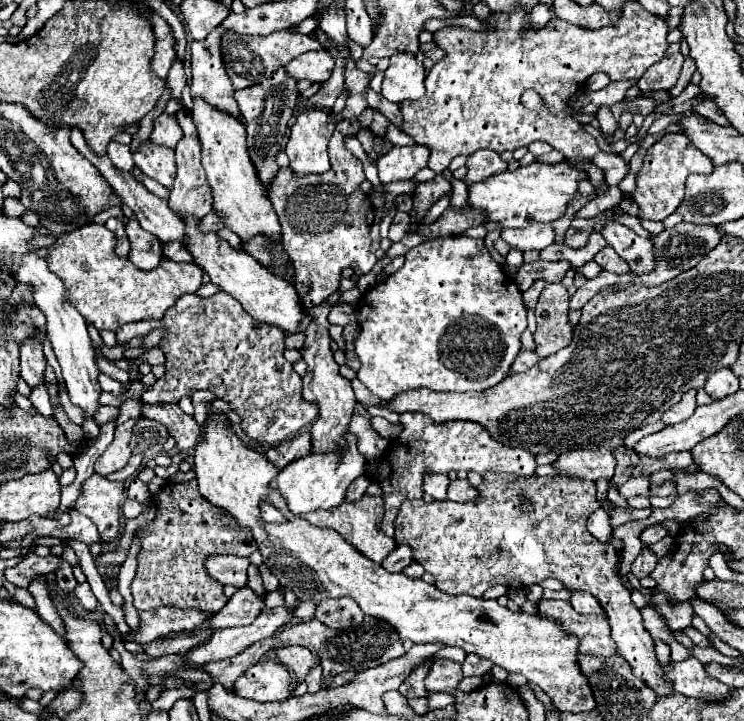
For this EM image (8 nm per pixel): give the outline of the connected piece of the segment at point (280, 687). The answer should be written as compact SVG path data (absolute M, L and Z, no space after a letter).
M262 660L250 666L236 682L234 692L242 698L258 702L282 702L294 694L292 674L288 668L274 660Z

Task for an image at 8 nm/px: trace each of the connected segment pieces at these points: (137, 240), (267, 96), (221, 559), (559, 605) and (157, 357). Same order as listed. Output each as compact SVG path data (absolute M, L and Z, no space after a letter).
M134 216L126 224L126 234L132 244L130 262L140 270L156 268L162 260L162 242L158 242L158 238L154 238L150 232L142 230Z
M276 70L272 78L268 78L266 82L260 82L258 86L250 86L244 90L238 90L234 94L238 108L240 108L240 116L244 118L244 126L248 132L246 144L248 144L248 154L252 158L252 164L256 168L258 180L262 182L262 186L266 188L266 194L270 190L270 182L274 180L274 174L278 174L280 166L276 164L276 154L280 152L280 144L282 138L288 132L288 120L294 114L296 108L296 98L298 98L298 80L290 78L290 74L286 74L286 70Z
M210 556L206 560L206 570L220 584L232 584L236 588L246 586L246 568L250 566L248 558L240 556Z
M542 600L538 602L538 614L560 622L560 626L580 640L580 652L610 658L618 654L614 640L610 638L610 626L606 616L582 616L576 614L570 602L564 600Z
M152 348L152 350L148 350L146 352L146 356L138 356L138 358L132 358L132 362L136 364L136 366L140 366L140 364L144 364L144 362L148 362L148 364L164 364L164 352L160 350L160 348Z

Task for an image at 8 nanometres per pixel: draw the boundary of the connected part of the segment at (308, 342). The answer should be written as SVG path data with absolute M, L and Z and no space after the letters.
M320 304L320 306L312 306L304 310L304 316L310 316L310 326L304 330L304 344L300 348L302 360L308 364L308 370L304 374L304 388L302 388L302 396L308 402L318 404L320 414L312 426L312 452L320 452L320 454L328 454L328 452L336 452L338 448L344 446L344 432L348 430L348 422L354 414L354 406L356 406L356 398L354 398L354 390L350 386L350 380L346 380L344 376L340 376L338 372L338 364L332 358L332 350L330 350L330 336L328 336L328 312L332 310L334 304Z

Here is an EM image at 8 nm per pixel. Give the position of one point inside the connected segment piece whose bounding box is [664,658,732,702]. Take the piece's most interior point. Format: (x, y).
(689, 679)

